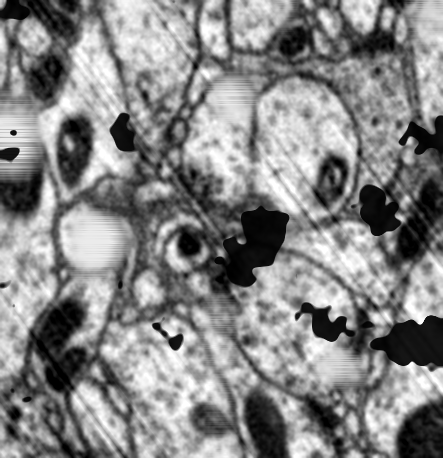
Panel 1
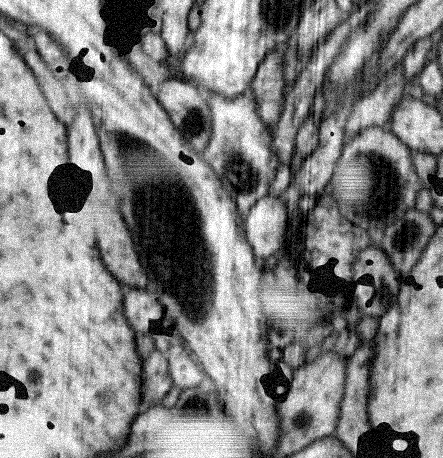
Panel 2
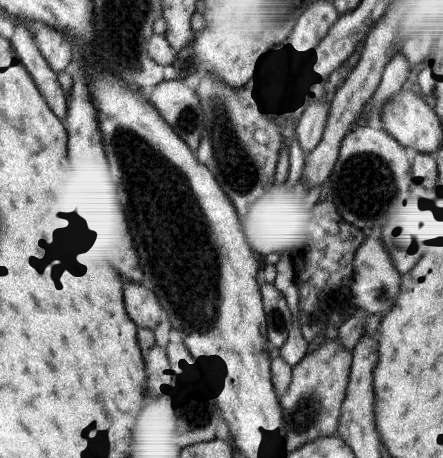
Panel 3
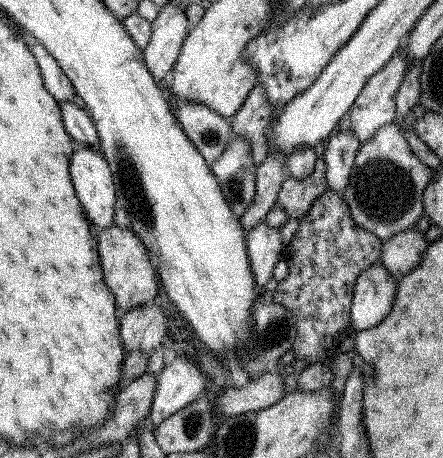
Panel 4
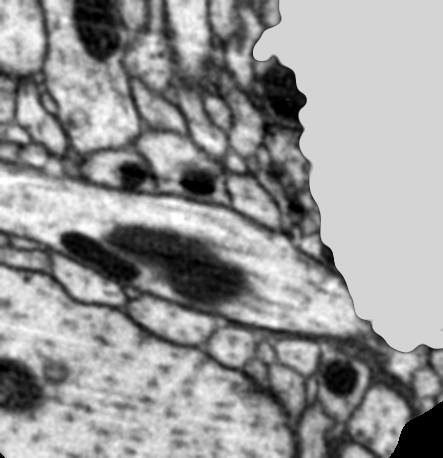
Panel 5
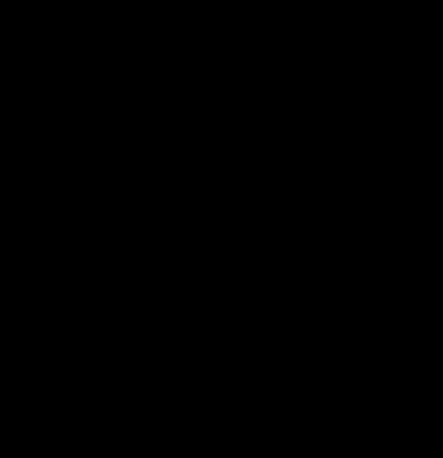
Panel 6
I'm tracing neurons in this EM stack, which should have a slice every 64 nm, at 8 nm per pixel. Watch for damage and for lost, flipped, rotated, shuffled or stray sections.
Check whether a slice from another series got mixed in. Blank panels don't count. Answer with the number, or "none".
1

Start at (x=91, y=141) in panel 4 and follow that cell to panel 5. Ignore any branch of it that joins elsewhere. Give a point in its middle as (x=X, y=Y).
(x=32, y=260)

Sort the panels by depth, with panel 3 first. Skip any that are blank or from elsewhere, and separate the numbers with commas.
3, 2, 5, 4

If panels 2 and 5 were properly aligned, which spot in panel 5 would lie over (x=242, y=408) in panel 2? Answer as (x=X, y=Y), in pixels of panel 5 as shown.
(x=365, y=337)

